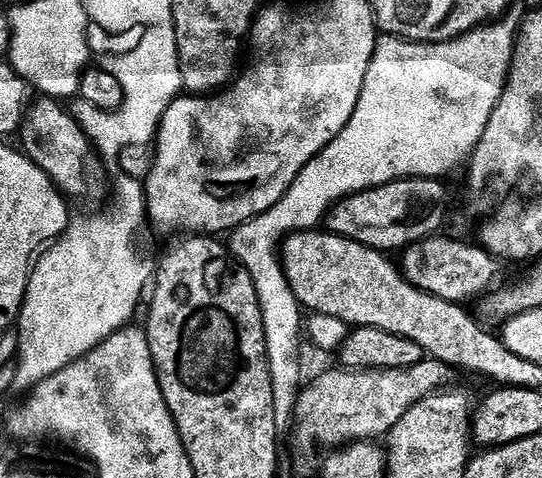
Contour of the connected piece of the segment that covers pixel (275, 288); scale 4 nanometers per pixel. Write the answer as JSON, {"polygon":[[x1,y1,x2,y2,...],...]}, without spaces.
{"polygon":[[499,19,497,22,476,28,473,32,457,36,454,40,446,40,442,44,415,44,405,38,389,34,379,35,378,44,374,48,374,57,364,78,358,105,348,126,344,126,339,136,315,160,304,166,304,170,294,179,284,198,276,206,272,206,264,214,252,218,229,233,230,254,252,278,264,318,266,349,274,387,274,417,278,433,293,433,296,428,296,409,300,385,303,383,302,372,298,369,298,359,302,356,302,340,304,342,304,316,301,316,303,313,300,311,298,299,286,281,286,272,280,259,282,241,294,232,317,229,325,221,333,205,354,195,355,192,363,192,411,176,446,178,453,168,458,168,461,164,463,167,480,142,484,126,488,126,488,118,492,118,492,110,496,110,496,102,500,102,506,78,510,75,510,63,514,60,516,47,516,33,520,28,517,19,515,21,510,19]]}

